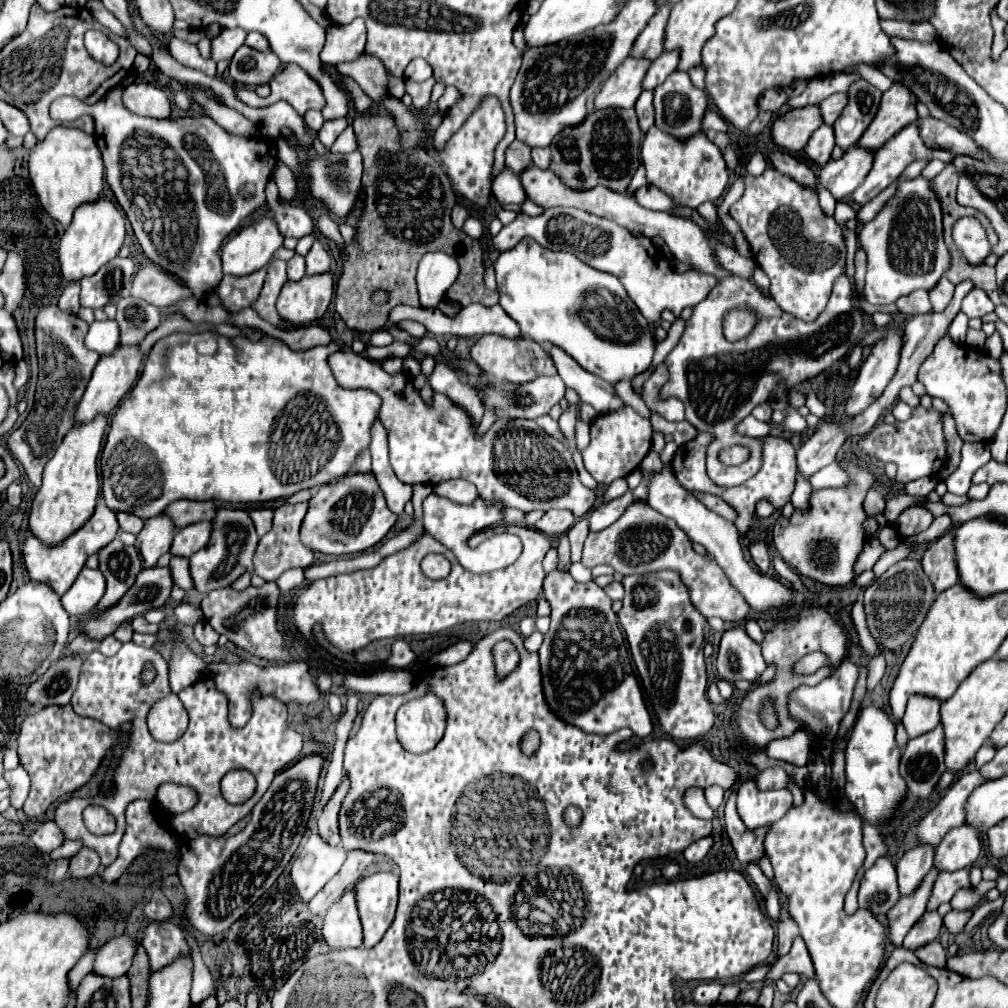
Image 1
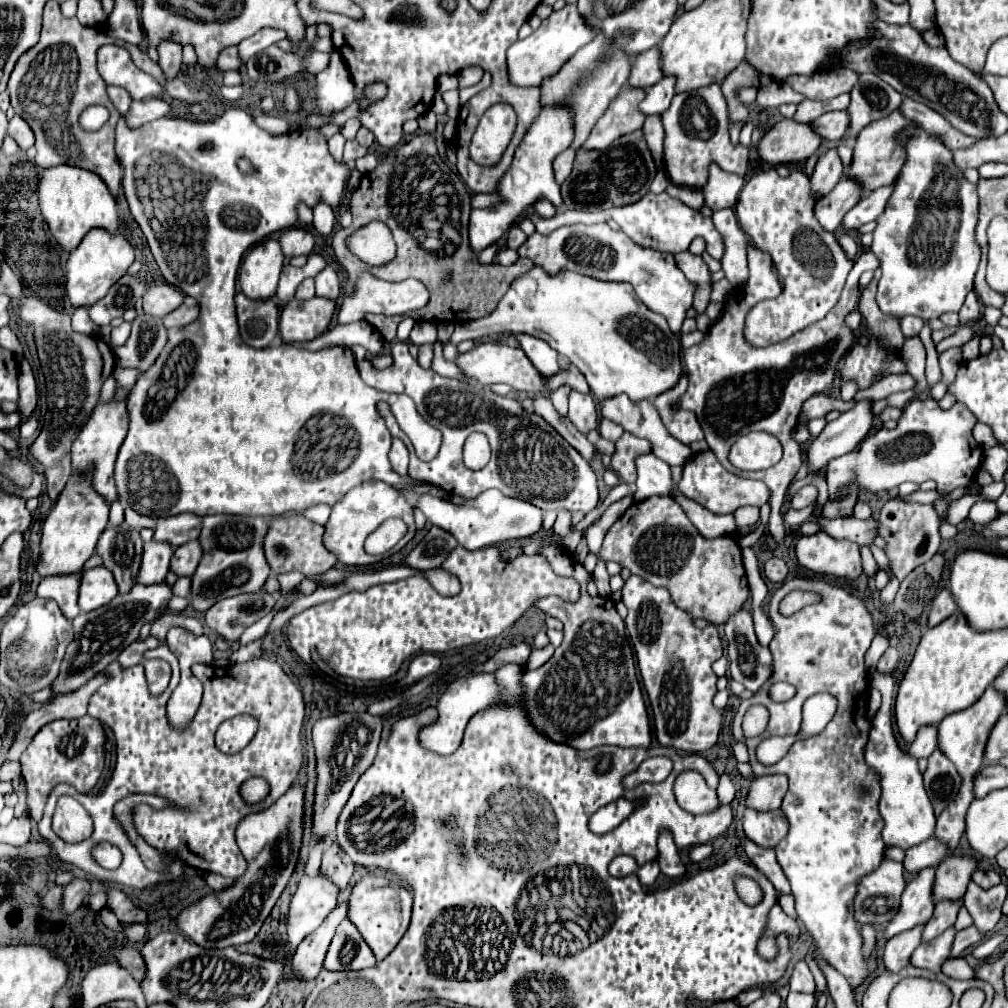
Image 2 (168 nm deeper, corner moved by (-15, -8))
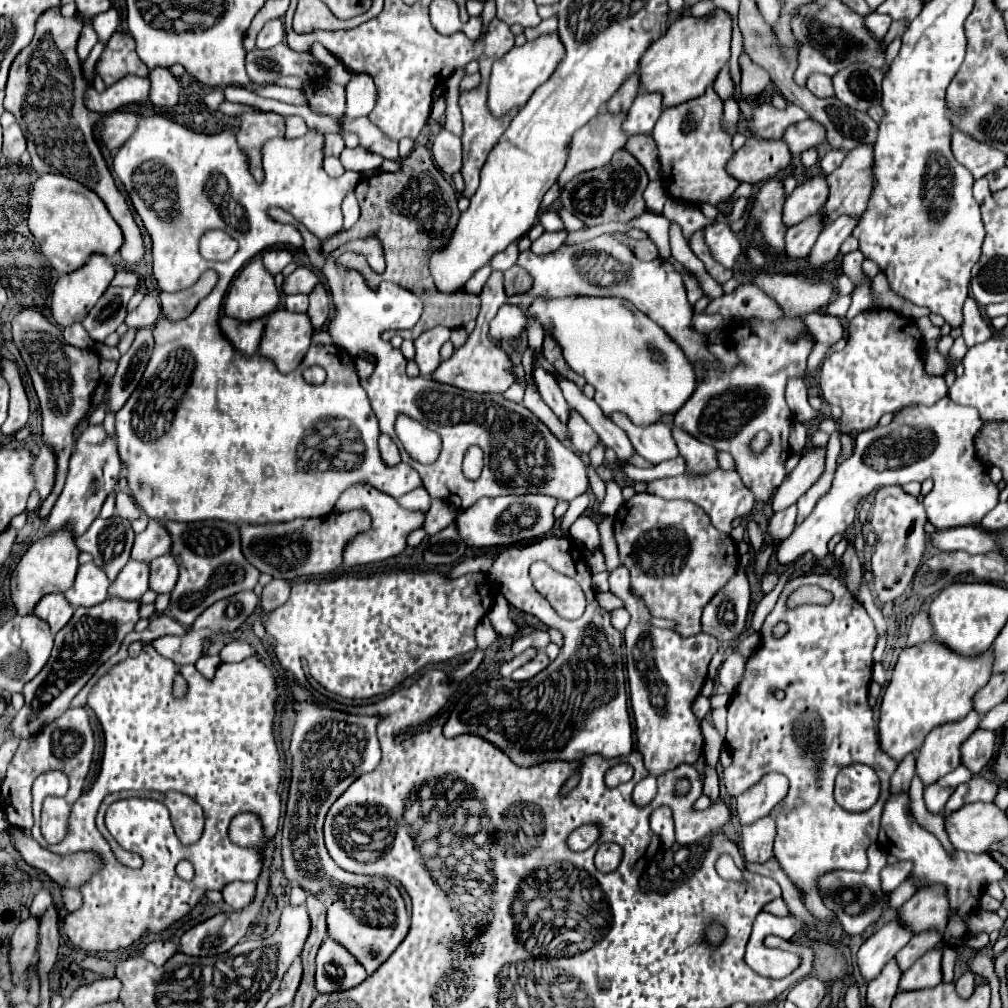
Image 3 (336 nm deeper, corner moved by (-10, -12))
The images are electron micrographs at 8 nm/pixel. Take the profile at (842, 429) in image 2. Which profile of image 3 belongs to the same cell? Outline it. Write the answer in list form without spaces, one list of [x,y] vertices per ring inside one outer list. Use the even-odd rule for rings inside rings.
[[[826,445],[814,447],[810,453],[806,453],[796,469],[784,479],[784,483],[776,489],[772,497],[772,509],[782,511],[790,505],[794,505],[824,473],[826,465]]]

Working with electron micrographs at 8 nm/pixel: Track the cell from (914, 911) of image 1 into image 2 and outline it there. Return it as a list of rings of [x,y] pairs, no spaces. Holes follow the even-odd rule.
[[[919,925],[911,931],[905,931],[905,933],[887,941],[885,953],[883,953],[883,965],[885,965],[887,971],[899,973],[909,963],[911,953],[921,943],[921,931],[923,931],[923,925]]]

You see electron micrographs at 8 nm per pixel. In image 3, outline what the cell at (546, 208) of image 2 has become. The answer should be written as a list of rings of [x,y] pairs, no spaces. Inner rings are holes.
[[[552,209],[540,213],[540,225],[542,225],[546,231],[560,231],[560,229],[564,229],[558,213],[552,211]]]

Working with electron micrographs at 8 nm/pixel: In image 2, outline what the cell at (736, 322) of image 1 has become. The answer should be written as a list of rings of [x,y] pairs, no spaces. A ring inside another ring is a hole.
[[[773,167],[761,169],[747,181],[747,185],[741,191],[739,203],[735,207],[739,227],[749,235],[749,239],[761,251],[771,255],[773,265],[783,281],[783,293],[777,299],[761,301],[759,305],[755,305],[749,311],[745,321],[745,337],[751,345],[767,347],[767,345],[773,345],[773,343],[779,343],[779,341],[791,337],[793,333],[805,329],[807,325],[823,319],[833,309],[833,305],[837,303],[837,299],[841,295],[841,289],[843,289],[845,279],[853,267],[853,261],[847,259],[847,255],[835,241],[835,235],[821,229],[819,221],[813,215],[813,207],[815,207],[815,201],[811,197],[809,177],[801,171],[793,171],[789,177],[779,177]]]

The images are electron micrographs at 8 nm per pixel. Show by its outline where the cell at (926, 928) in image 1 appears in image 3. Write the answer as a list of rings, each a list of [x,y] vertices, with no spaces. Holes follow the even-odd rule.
[[[930,949],[924,957],[916,959],[916,963],[902,973],[900,989],[924,989],[934,987],[942,981],[942,949]]]

